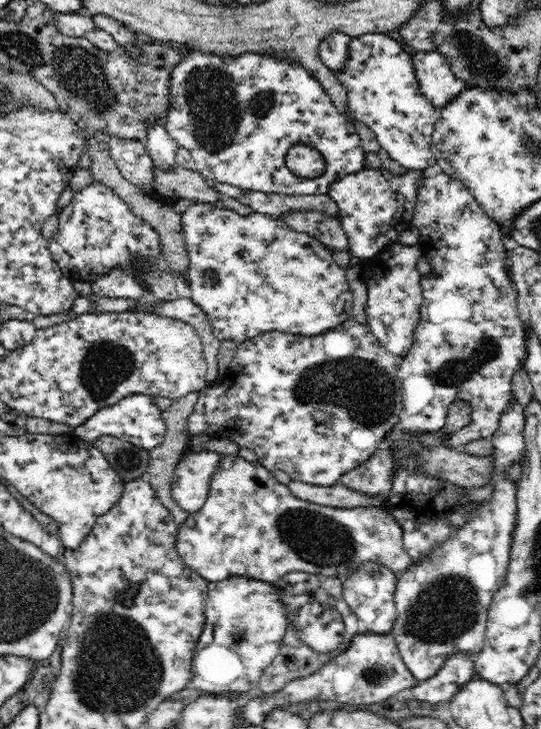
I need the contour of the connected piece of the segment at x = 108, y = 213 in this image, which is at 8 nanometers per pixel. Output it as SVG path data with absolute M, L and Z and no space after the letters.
M95 183L73 194L67 206L58 215L58 231L49 238L49 249L56 264L68 280L94 282L101 273L112 265L120 263L125 267L134 255L150 261L150 268L144 272L142 281L159 301L178 298L176 283L172 274L157 269L160 256L160 239L154 227L134 215L131 208L110 188Z

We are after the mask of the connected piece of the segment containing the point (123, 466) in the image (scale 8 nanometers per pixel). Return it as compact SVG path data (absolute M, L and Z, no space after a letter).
M104 435L92 442L103 452L112 468L124 482L145 478L150 464L150 451L142 445L130 444L121 438Z

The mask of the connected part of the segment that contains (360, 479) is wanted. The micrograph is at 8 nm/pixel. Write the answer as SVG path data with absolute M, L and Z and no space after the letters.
M381 447L366 462L359 464L346 475L342 475L337 483L346 488L359 489L360 492L389 493L394 471L397 469L393 448Z

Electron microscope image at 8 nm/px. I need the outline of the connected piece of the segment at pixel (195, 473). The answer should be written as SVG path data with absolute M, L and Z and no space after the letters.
M212 451L187 452L177 464L171 482L174 500L189 515L194 515L207 499L212 472L221 454Z

